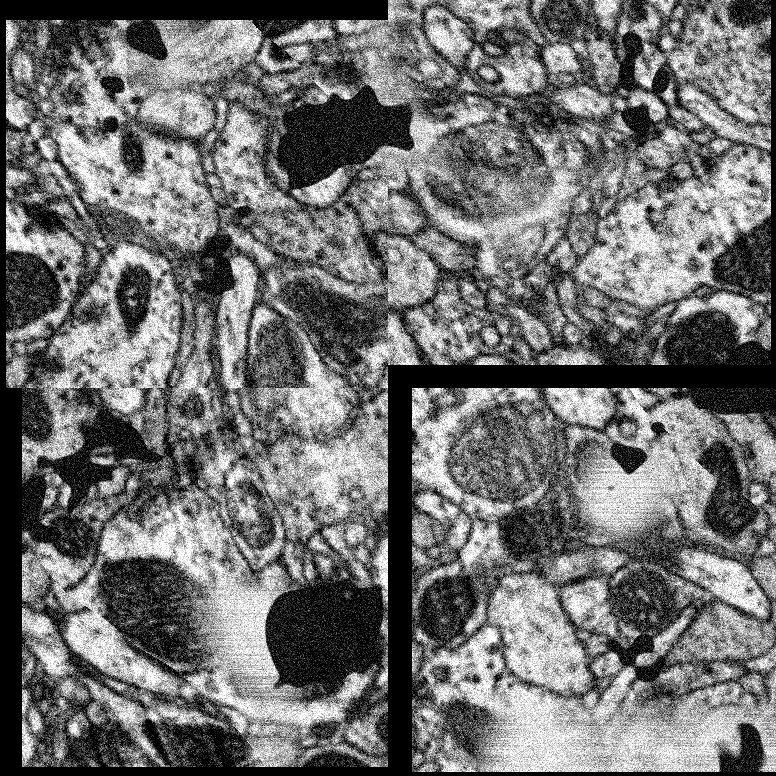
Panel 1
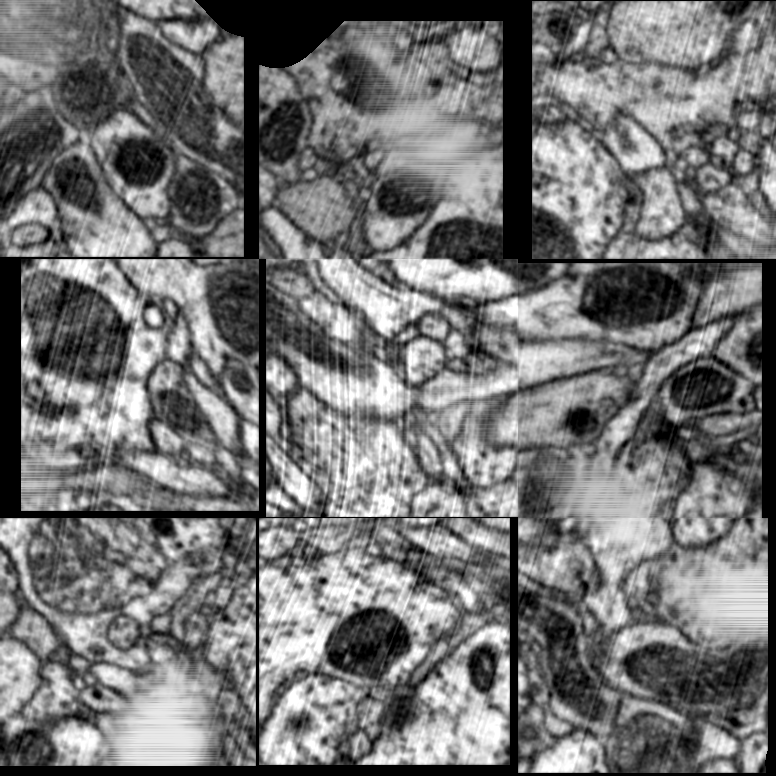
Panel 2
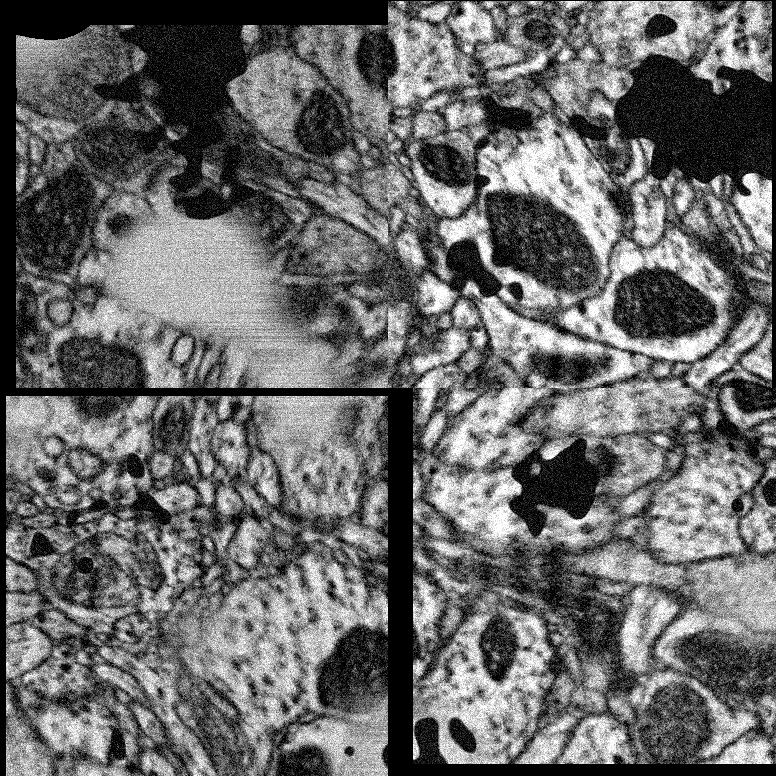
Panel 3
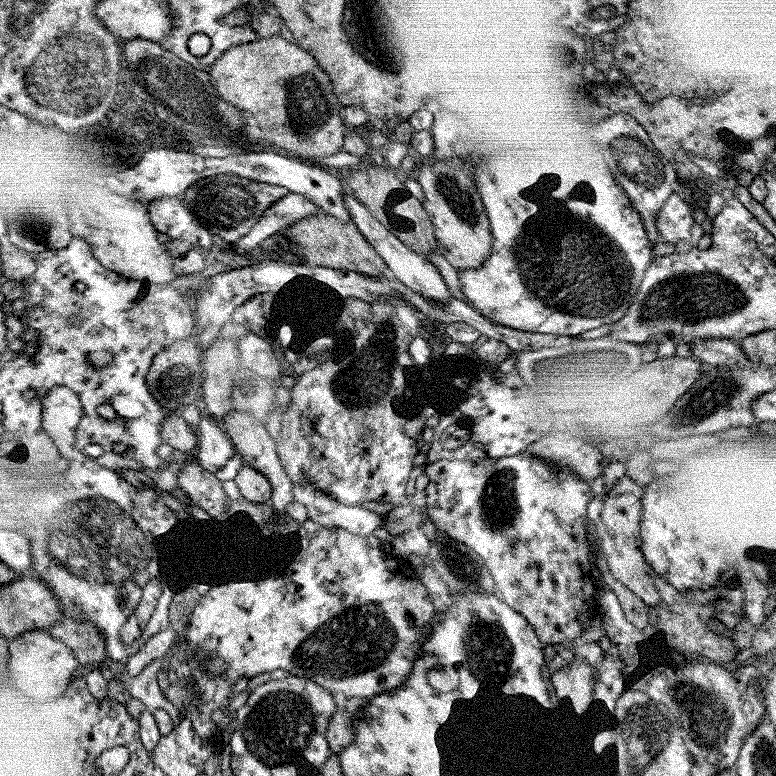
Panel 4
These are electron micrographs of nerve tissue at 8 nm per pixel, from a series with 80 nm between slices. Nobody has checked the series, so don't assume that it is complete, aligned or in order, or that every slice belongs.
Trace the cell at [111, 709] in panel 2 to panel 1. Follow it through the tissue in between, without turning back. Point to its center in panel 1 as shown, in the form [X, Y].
[533, 331]

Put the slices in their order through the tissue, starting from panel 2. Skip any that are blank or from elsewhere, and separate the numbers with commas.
2, 3, 1, 4

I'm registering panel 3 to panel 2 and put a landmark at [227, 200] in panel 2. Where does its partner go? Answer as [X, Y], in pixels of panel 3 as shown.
[293, 210]

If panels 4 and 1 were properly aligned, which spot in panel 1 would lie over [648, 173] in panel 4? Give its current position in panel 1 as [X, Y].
[261, 526]

